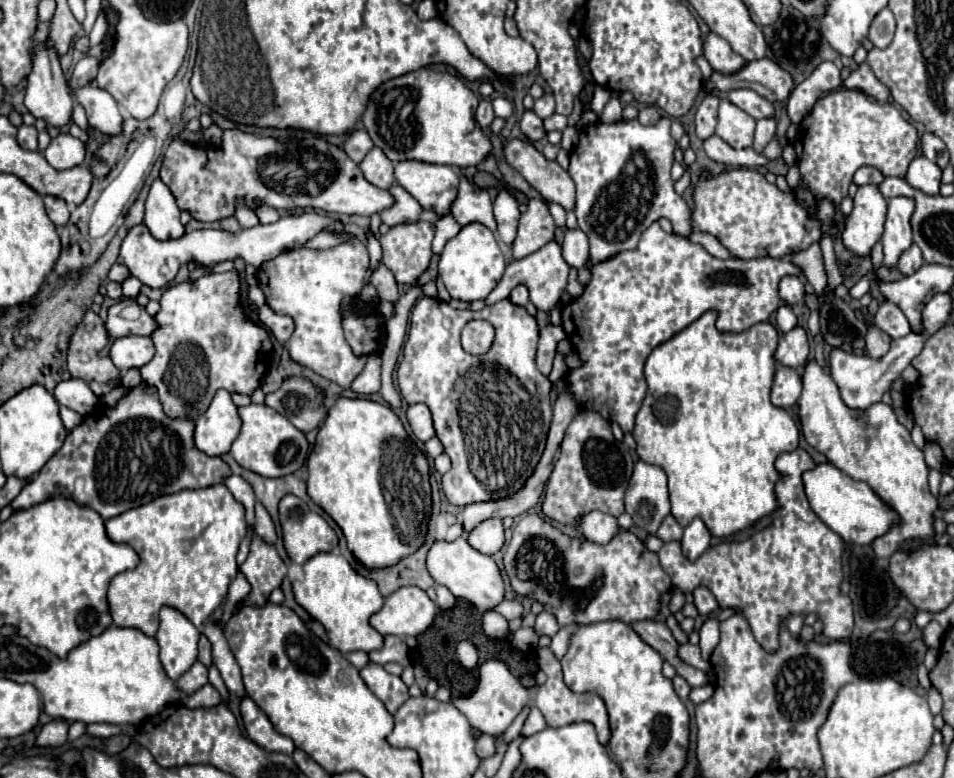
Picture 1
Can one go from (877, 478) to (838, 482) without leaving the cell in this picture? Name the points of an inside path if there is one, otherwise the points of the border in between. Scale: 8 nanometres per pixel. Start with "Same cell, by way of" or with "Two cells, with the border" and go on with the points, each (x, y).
Two cells, with the border (829, 463), (832, 463), (838, 470), (845, 472), (851, 479), (866, 482), (886, 504), (889, 504), (901, 516), (901, 524), (893, 527), (888, 532)

